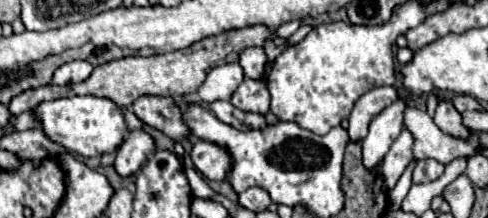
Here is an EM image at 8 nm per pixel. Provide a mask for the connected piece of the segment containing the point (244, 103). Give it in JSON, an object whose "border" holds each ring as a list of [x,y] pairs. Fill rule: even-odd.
{"border":[[[245,77],[243,83],[237,87],[237,91],[231,97],[231,103],[239,109],[247,109],[253,113],[265,115],[269,111],[269,91],[267,85],[255,79]]]}

